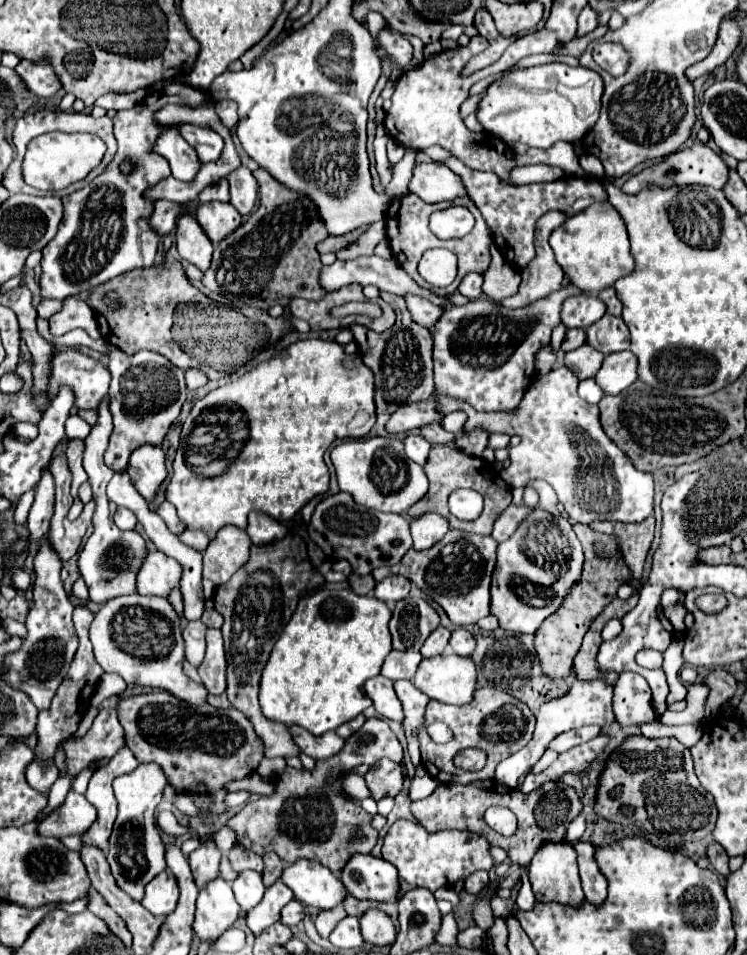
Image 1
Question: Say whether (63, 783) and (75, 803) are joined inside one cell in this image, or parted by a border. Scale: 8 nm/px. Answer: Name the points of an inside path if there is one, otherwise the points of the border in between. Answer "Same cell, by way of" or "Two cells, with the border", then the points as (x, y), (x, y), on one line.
Two cells, with the border (39, 822), (43, 821), (47, 814), (62, 806), (72, 788)

